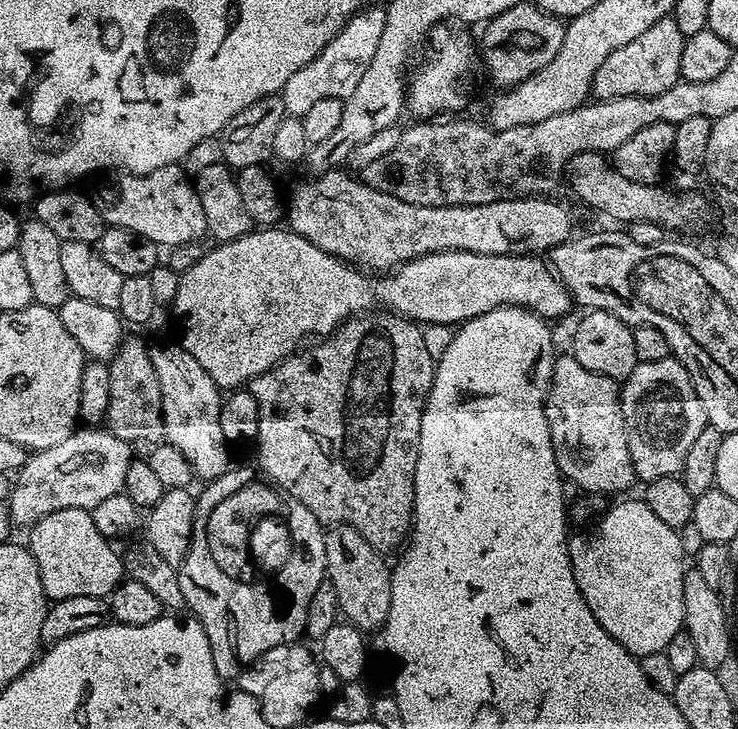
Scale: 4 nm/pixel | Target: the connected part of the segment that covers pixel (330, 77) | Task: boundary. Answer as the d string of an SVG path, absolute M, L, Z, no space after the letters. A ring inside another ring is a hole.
M369 6L351 16L344 24L344 29L309 64L290 74L290 82L286 82L282 93L285 113L302 117L321 98L338 98L344 101L347 96L354 94L354 86L358 86L362 74L366 74L366 66L370 66L374 50L378 50L378 38L382 38L385 22L386 14L380 6Z

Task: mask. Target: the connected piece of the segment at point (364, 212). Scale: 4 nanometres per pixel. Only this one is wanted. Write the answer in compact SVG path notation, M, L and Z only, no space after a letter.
M344 170L335 172L322 172L313 175L312 180L308 180L305 184L300 184L296 188L296 193L293 194L292 200L286 204L286 220L289 220L291 231L297 232L302 238L306 238L310 242L314 242L314 246L318 246L322 250L326 250L326 254L336 256L340 260L353 265L361 270L371 270L376 274L383 274L389 270L395 270L401 264L416 260L419 256L426 254L434 254L435 252L473 252L474 254L494 254L495 256L503 256L511 253L512 248L519 240L528 239L530 243L537 244L538 247L547 249L553 244L563 244L565 240L573 235L572 232L572 216L560 204L555 204L552 198L544 196L522 196L518 200L499 200L493 204L463 204L462 206L454 206L453 208L435 208L434 206L414 206L410 202L402 202L398 198L394 198L390 194L382 194L378 190L374 190L370 186L366 186L364 181L357 178L355 175L349 174Z

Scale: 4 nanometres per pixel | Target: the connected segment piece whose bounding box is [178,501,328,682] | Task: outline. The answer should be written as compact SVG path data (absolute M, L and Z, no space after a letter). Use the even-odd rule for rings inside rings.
M296 501L292 504L292 520L293 531L295 537L290 541L290 548L292 548L292 585L290 584L272 584L267 588L264 582L258 582L253 588L240 588L240 584L232 584L232 580L228 580L228 576L220 576L220 572L216 572L216 564L212 564L212 556L208 556L208 548L204 548L204 528L200 528L200 524L204 524L204 520L194 520L192 527L192 541L188 547L186 558L178 565L180 574L180 585L182 586L182 594L184 595L184 603L187 611L195 619L199 620L201 626L206 630L206 638L210 642L210 650L212 651L212 661L218 670L218 674L226 682L232 682L239 677L242 668L250 667L253 662L257 660L262 654L266 654L266 650L274 650L274 646L282 646L283 644L291 644L299 641L304 636L304 627L306 626L306 606L310 606L310 598L314 598L314 590L318 590L318 586L326 578L328 567L326 566L326 542L324 541L324 533L326 531L325 525L318 522L318 518L314 518L314 514L310 514L310 510L306 510L306 506L302 506L302 502Z

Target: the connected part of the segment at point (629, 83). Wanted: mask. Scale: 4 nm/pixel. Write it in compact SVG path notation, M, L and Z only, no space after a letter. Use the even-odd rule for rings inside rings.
M671 18L654 22L650 30L638 34L634 42L626 42L606 58L592 79L591 95L596 100L617 100L619 96L649 96L670 90L680 79L682 46L686 37Z

